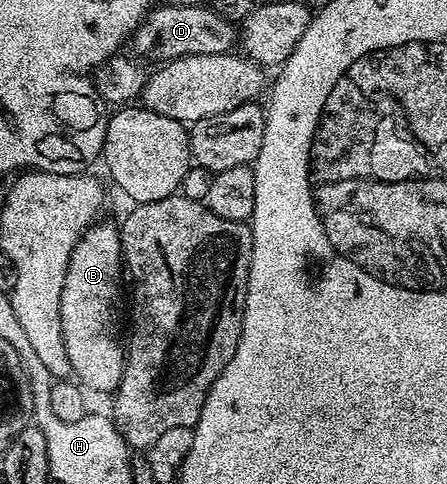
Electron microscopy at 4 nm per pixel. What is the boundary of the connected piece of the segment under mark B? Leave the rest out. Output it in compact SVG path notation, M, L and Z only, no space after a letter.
M97 222L86 228L83 235L77 239L77 245L74 246L69 259L67 274L63 278L63 294L59 302L59 314L61 315L61 333L65 343L65 353L69 359L72 375L90 393L109 392L108 394L113 394L116 393L125 369L126 349L123 347L123 336L117 333L117 295L121 292L123 257L118 225L101 223Z

